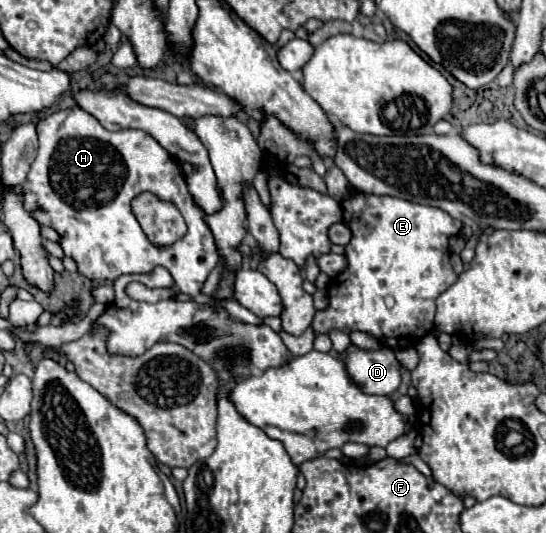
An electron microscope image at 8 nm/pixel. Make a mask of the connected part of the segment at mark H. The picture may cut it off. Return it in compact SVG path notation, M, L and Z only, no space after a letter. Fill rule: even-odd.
M79 107L57 111L37 123L39 149L31 165L27 181L21 187L21 201L27 213L31 213L41 225L49 225L59 233L59 245L63 253L77 263L77 271L91 281L113 281L125 273L145 273L153 267L167 267L175 279L175 291L197 297L209 273L221 261L213 233L205 223L205 213L189 195L185 175L179 161L171 157L149 133L141 129L107 131L89 113ZM141 191L153 191L159 199L171 201L183 213L187 223L187 235L171 247L157 249L149 243L141 225L131 211L131 199Z

